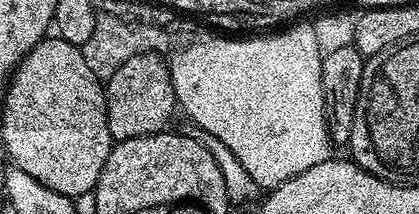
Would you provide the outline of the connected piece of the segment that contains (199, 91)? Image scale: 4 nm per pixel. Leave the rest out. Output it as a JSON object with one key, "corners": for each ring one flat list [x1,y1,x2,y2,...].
{"corners":[[295,23,293,26,295,28,290,28,287,32,282,32,279,36,254,36,251,40,202,40,199,44,190,44,187,48,182,48,174,57,169,57,168,63,170,65,170,77,172,78,172,86,174,87,174,99,176,101,177,107,182,108,184,111,190,115,190,124,195,128,202,128,208,134,212,134,212,138,220,138,220,142,224,142,224,146,228,146,228,150,232,150,232,154,236,154,236,158,240,158,240,166,244,166,244,170,248,170,248,174,252,174,252,178,256,178,259,189,269,190,280,186,284,182,288,182,288,178,296,178,296,174,300,174,304,170,308,170,308,166,316,166,320,162,331,159,332,152,332,143,330,141,329,131,326,129,326,120,325,120,325,108,324,108,324,94,321,90,321,66,322,66,322,57,323,54,320,50,320,46,316,44,316,37,313,34,313,30,309,23,298,24]]}

